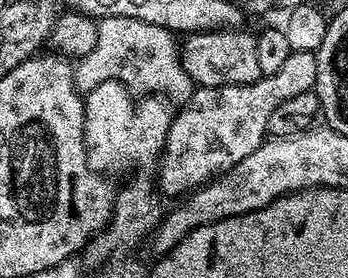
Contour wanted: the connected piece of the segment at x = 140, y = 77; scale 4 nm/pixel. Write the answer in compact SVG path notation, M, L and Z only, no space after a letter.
M127 17L101 18L98 21L96 47L92 47L88 56L81 58L74 65L74 84L78 86L79 90L89 91L92 87L96 87L105 81L118 81L138 95L169 97L171 102L174 103L189 101L192 92L190 76L182 66L179 38L164 27L156 27L144 23L140 19L128 19Z

